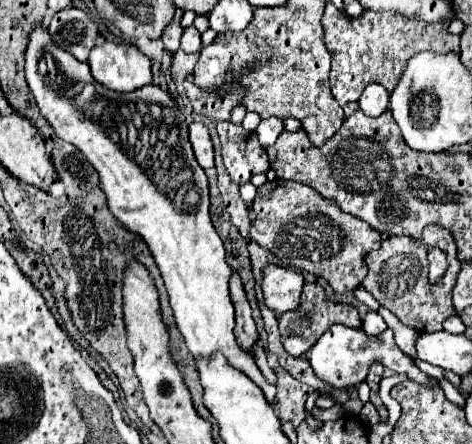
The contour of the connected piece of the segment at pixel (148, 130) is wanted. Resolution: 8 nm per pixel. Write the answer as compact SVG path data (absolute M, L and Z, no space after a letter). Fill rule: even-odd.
M37 24L29 34L29 44L25 50L25 78L37 100L37 106L43 118L53 126L55 134L61 140L71 142L75 148L79 148L85 154L85 158L91 162L91 166L97 170L99 188L107 196L107 206L113 218L121 222L125 230L139 234L139 238L147 244L161 272L161 278L165 282L165 290L169 294L169 306L173 310L175 324L179 332L183 334L189 352L193 356L207 356L217 350L223 352L229 364L235 366L237 370L243 370L263 390L265 398L275 404L277 388L265 380L255 360L239 348L235 334L233 334L233 326L235 326L233 312L235 310L229 298L231 268L225 262L223 240L219 238L209 218L207 176L203 168L199 168L199 164L195 162L191 142L189 142L187 122L177 102L155 84L147 84L129 94L107 90L105 86L93 80L89 72L89 64L79 62L75 56L55 46L53 38L47 34L43 24ZM107 108L127 108L127 126L119 126L115 122L115 114L105 114Z

